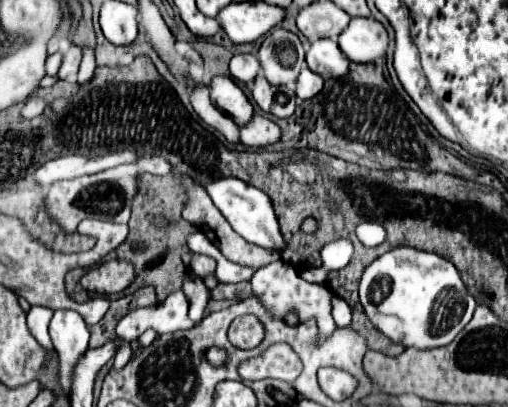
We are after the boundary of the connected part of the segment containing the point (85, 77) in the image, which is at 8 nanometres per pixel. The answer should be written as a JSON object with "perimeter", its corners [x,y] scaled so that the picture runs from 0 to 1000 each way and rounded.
{"perimeter":[[[179,115],[163,120],[163,150],[159,150],[159,170],[156,170],[156,194],[152,204],[171,204],[183,189],[187,174],[187,125]]]}

